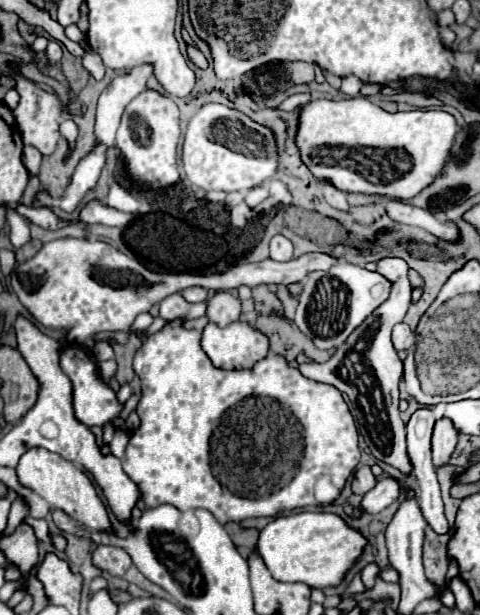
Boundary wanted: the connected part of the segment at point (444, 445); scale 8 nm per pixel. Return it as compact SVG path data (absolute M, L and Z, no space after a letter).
M441 418L433 426L433 438L431 438L431 448L433 448L433 464L443 466L449 462L455 444L457 444L457 428L453 426L451 420Z

